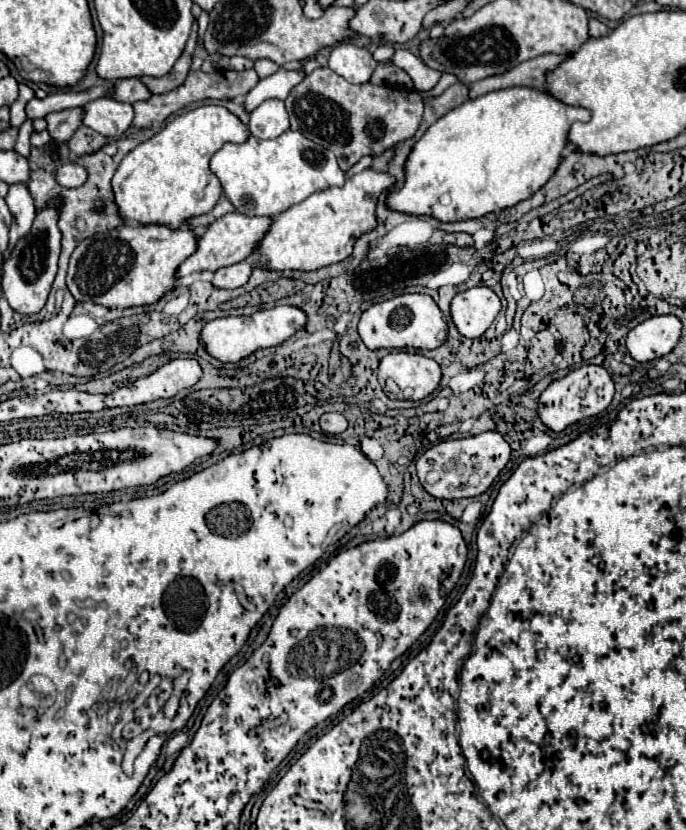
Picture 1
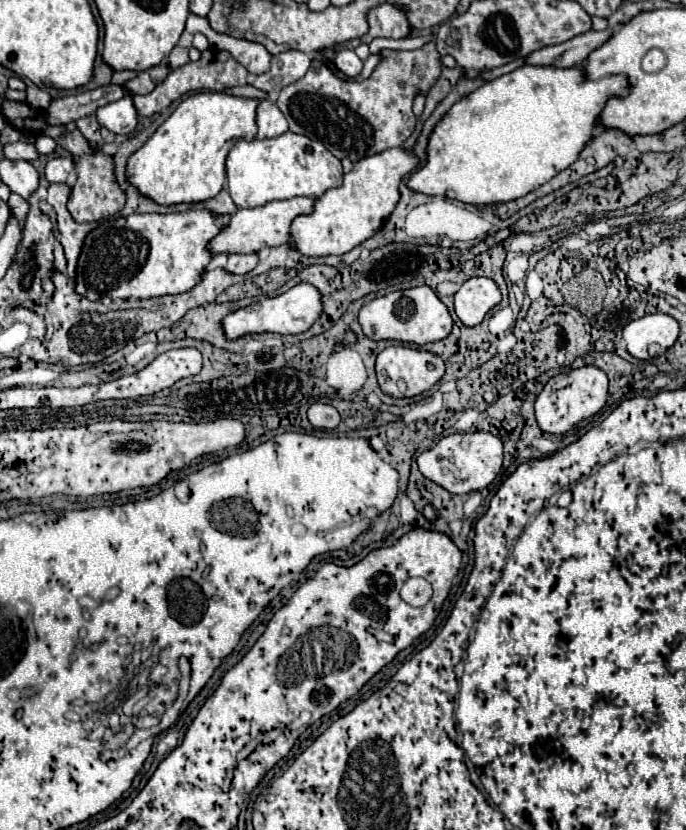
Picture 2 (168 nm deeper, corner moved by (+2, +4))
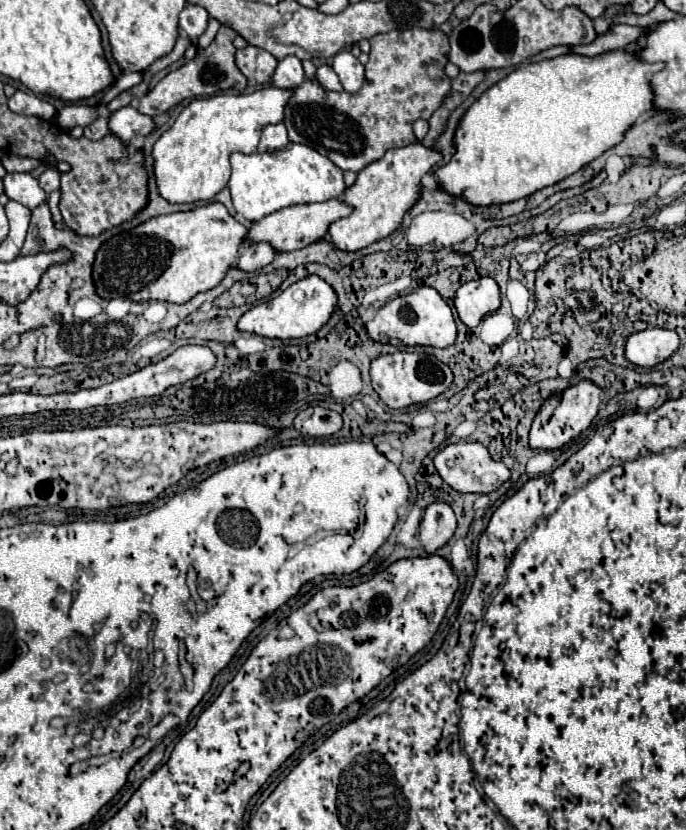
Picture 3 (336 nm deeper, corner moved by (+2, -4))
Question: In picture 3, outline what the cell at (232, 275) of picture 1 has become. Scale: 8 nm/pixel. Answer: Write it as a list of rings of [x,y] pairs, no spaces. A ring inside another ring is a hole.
[[[247,241],[239,251],[239,263],[237,267],[243,271],[257,271],[269,265],[275,259],[277,251],[269,243],[251,243]]]

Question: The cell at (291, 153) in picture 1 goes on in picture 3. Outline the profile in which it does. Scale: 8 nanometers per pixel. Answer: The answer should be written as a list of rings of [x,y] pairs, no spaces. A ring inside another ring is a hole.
[[[289,143],[285,149],[271,153],[233,153],[229,189],[235,211],[241,213],[245,219],[259,221],[291,205],[319,203],[343,197],[347,187],[343,183],[343,171],[337,165],[333,165],[325,155],[301,143]]]

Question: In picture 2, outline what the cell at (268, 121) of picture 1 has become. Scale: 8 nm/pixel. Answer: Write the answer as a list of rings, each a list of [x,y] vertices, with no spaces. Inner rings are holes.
[[[269,97],[259,101],[255,121],[259,127],[257,139],[271,139],[271,137],[277,137],[277,135],[287,131],[287,121],[285,121],[283,113],[277,109],[277,103]]]

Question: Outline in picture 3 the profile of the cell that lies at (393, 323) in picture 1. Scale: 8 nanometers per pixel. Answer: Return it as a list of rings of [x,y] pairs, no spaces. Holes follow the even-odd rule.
[[[421,285],[419,289],[411,291],[409,295],[395,297],[393,301],[385,303],[375,319],[365,323],[367,333],[373,341],[383,341],[391,345],[431,345],[431,347],[449,347],[455,343],[457,325],[451,313],[451,307],[445,299],[429,285]]]

